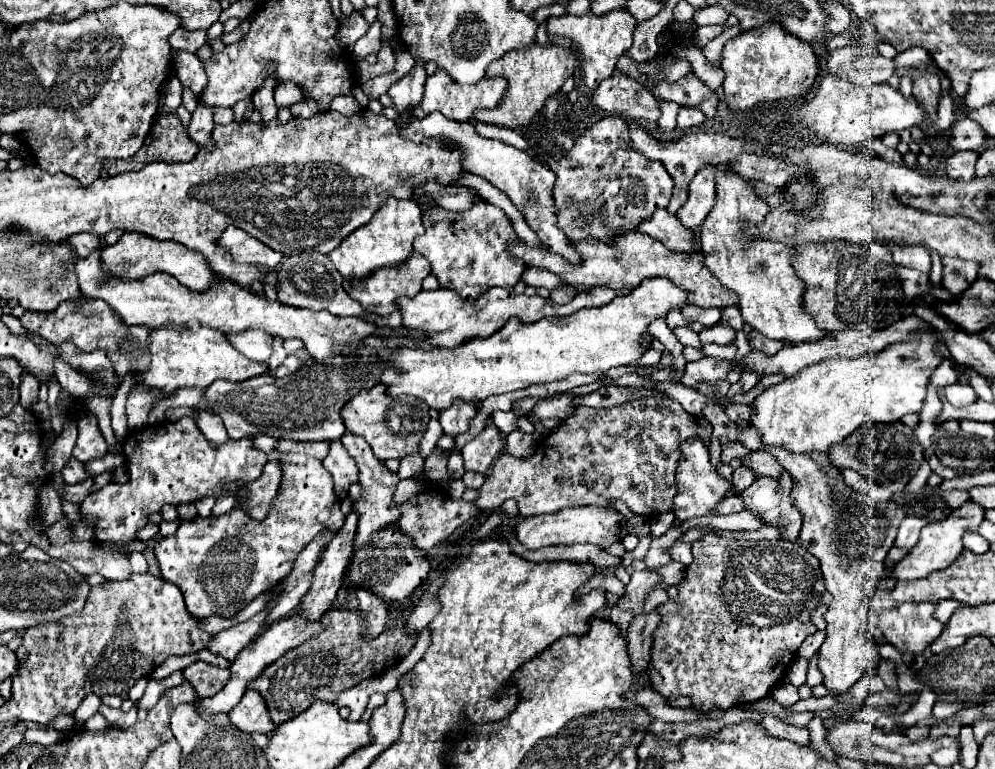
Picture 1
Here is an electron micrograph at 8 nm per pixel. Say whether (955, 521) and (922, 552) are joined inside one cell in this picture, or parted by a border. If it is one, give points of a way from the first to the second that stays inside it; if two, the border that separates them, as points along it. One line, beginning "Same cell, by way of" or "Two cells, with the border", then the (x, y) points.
Same cell, by way of (943, 542)

